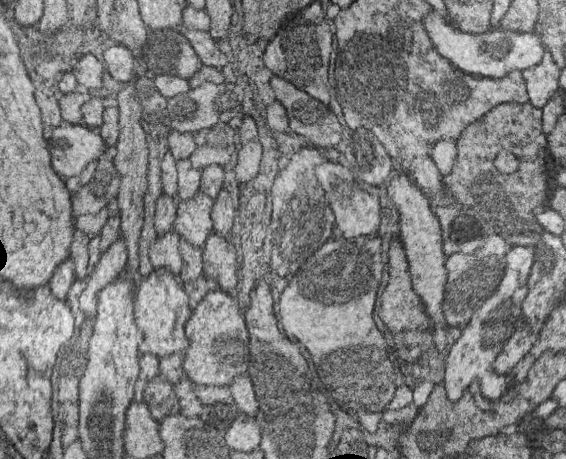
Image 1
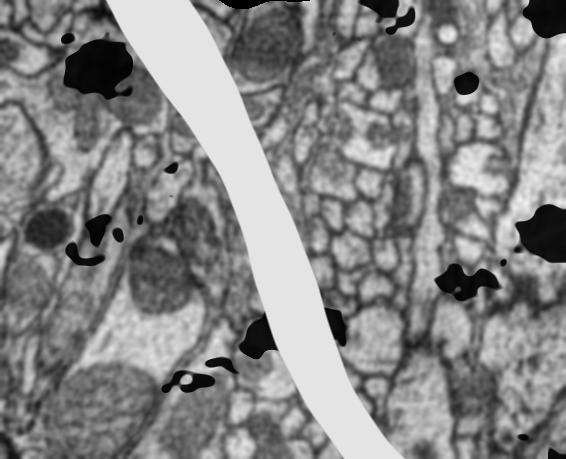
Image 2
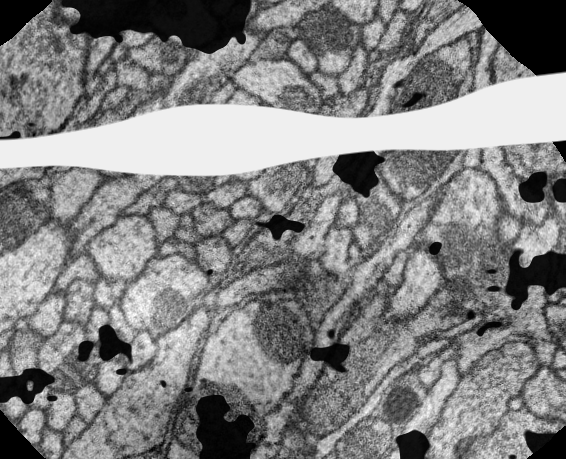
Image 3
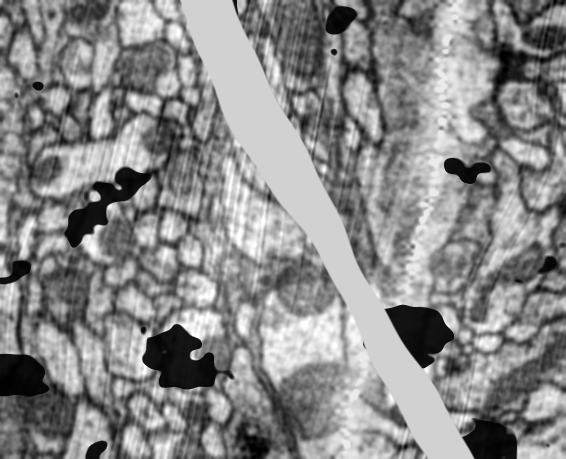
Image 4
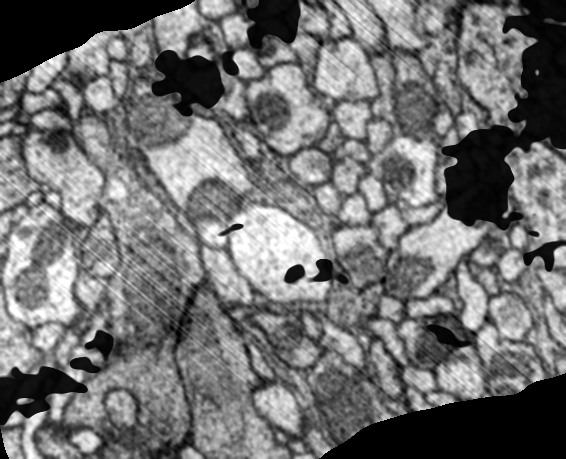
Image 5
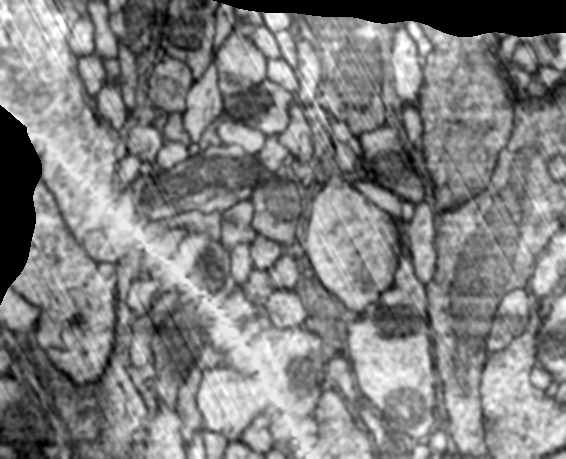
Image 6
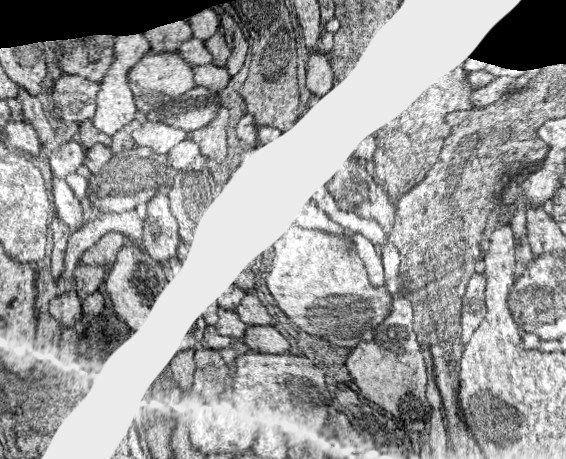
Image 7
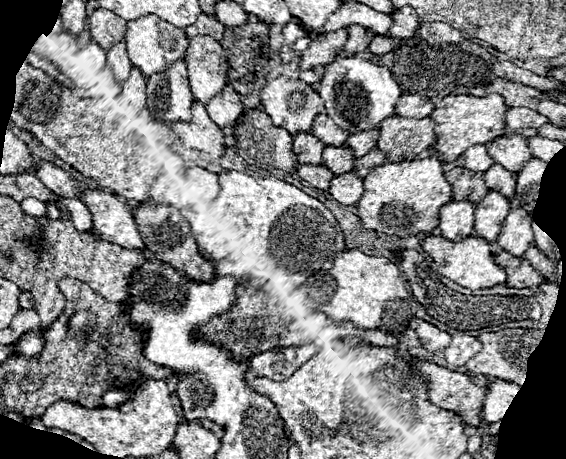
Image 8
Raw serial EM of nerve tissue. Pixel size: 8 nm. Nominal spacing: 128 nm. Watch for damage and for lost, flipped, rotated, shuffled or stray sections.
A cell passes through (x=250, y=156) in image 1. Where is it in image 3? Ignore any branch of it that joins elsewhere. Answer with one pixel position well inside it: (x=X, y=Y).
(x=342, y=111)

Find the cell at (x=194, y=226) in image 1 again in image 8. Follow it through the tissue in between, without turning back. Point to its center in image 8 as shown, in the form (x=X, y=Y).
(x=340, y=161)

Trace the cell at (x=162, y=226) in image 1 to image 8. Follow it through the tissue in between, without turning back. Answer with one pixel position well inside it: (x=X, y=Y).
(x=407, y=106)

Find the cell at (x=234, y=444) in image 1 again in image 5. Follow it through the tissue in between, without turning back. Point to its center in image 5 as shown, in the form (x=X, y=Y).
(x=237, y=33)

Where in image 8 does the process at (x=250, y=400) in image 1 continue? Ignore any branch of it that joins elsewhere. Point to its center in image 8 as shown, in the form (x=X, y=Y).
(x=457, y=219)

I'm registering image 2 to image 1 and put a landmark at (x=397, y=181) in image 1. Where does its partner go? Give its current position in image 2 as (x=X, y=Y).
(x=121, y=177)

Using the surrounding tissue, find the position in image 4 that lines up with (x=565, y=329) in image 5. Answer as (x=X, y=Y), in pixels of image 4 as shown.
(x=32, y=28)

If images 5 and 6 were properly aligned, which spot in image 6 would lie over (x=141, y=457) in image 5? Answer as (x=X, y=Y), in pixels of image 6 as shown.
(x=560, y=115)

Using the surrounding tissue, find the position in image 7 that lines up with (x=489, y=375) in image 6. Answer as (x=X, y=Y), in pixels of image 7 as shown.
(x=472, y=365)

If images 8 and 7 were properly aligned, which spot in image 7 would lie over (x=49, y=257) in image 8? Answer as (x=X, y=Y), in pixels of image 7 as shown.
(x=432, y=95)

